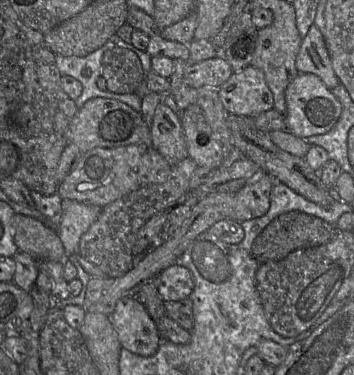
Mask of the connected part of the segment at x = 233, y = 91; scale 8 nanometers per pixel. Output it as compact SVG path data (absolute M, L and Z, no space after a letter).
M251 65L233 72L217 92L229 114L256 117L274 108L273 94L263 71Z

